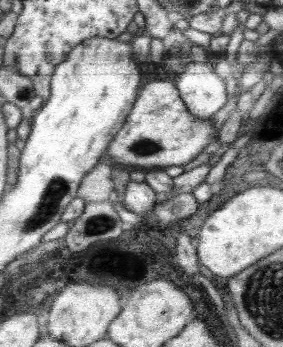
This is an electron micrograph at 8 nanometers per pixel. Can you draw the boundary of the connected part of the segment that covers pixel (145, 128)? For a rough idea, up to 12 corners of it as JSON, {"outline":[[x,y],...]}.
{"outline":[[144,85],[106,154],[126,170],[190,163],[216,140],[176,86]]}

